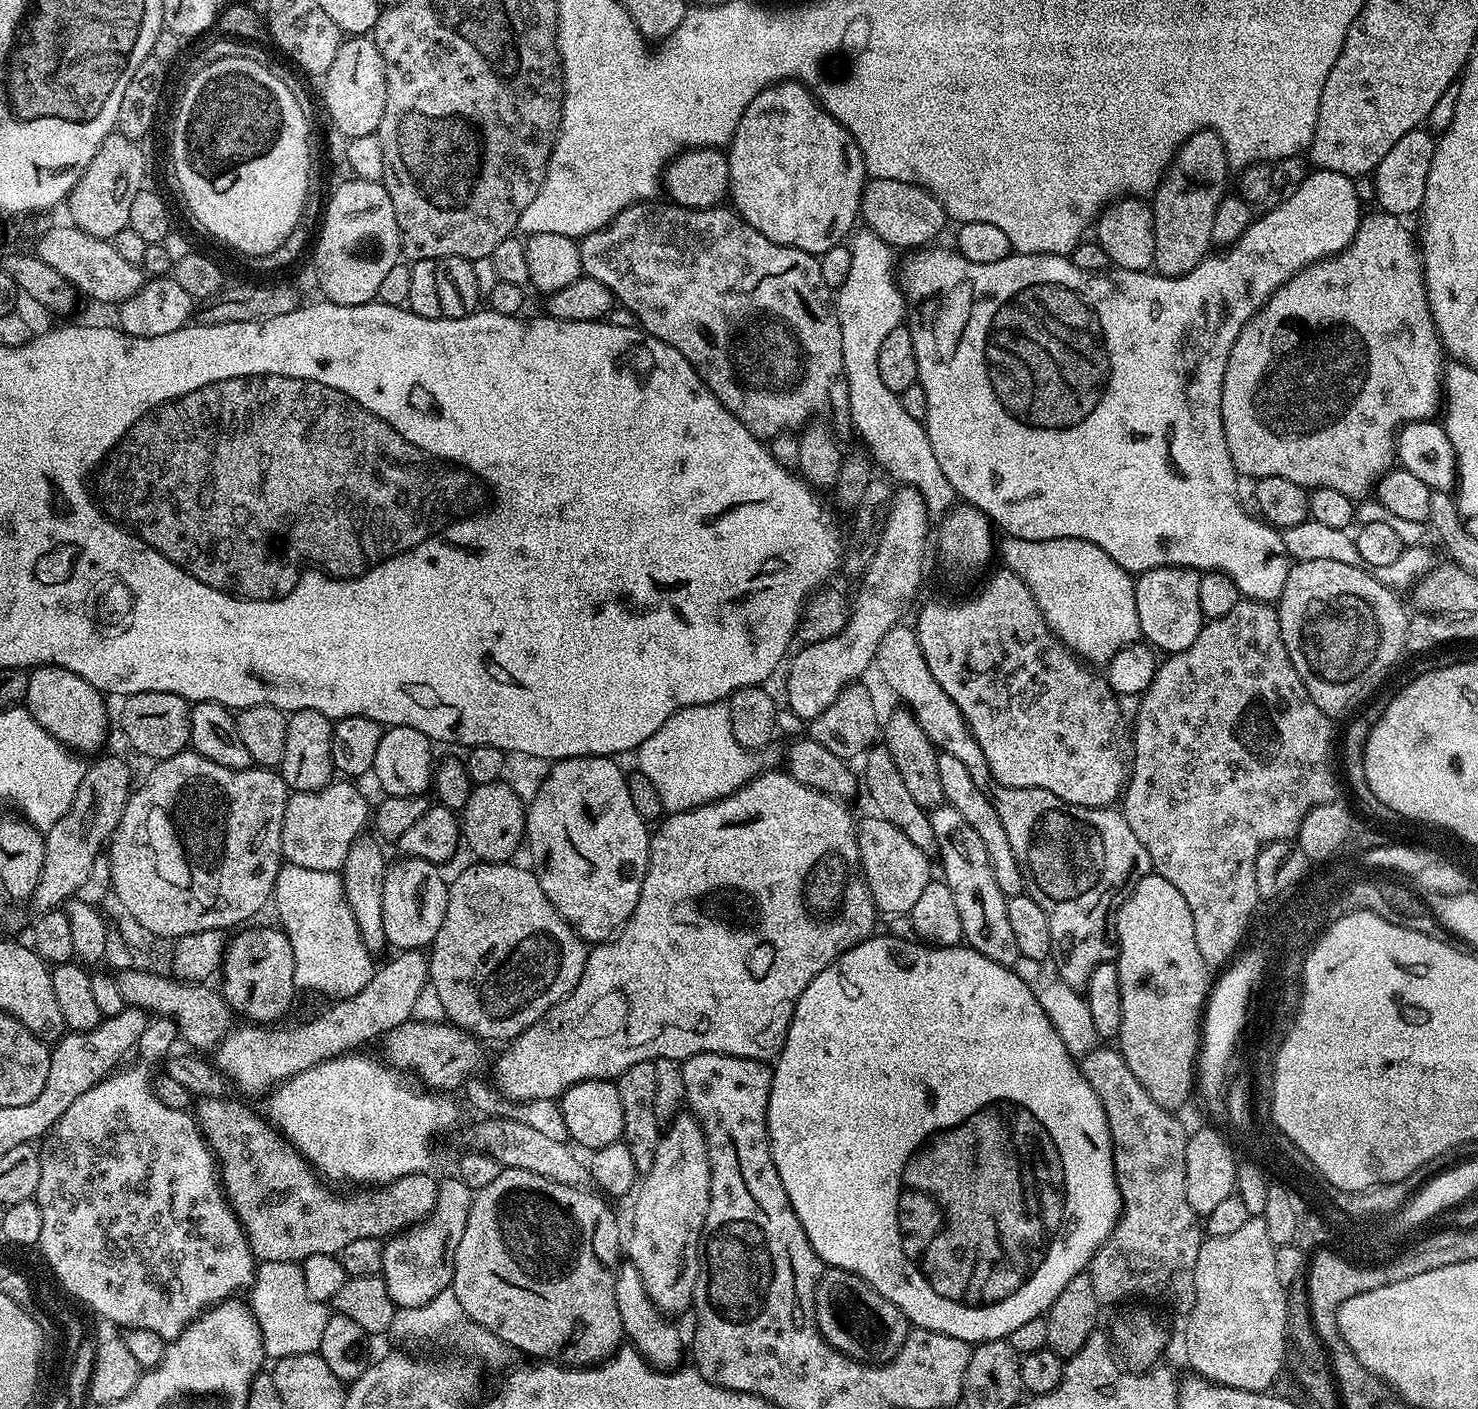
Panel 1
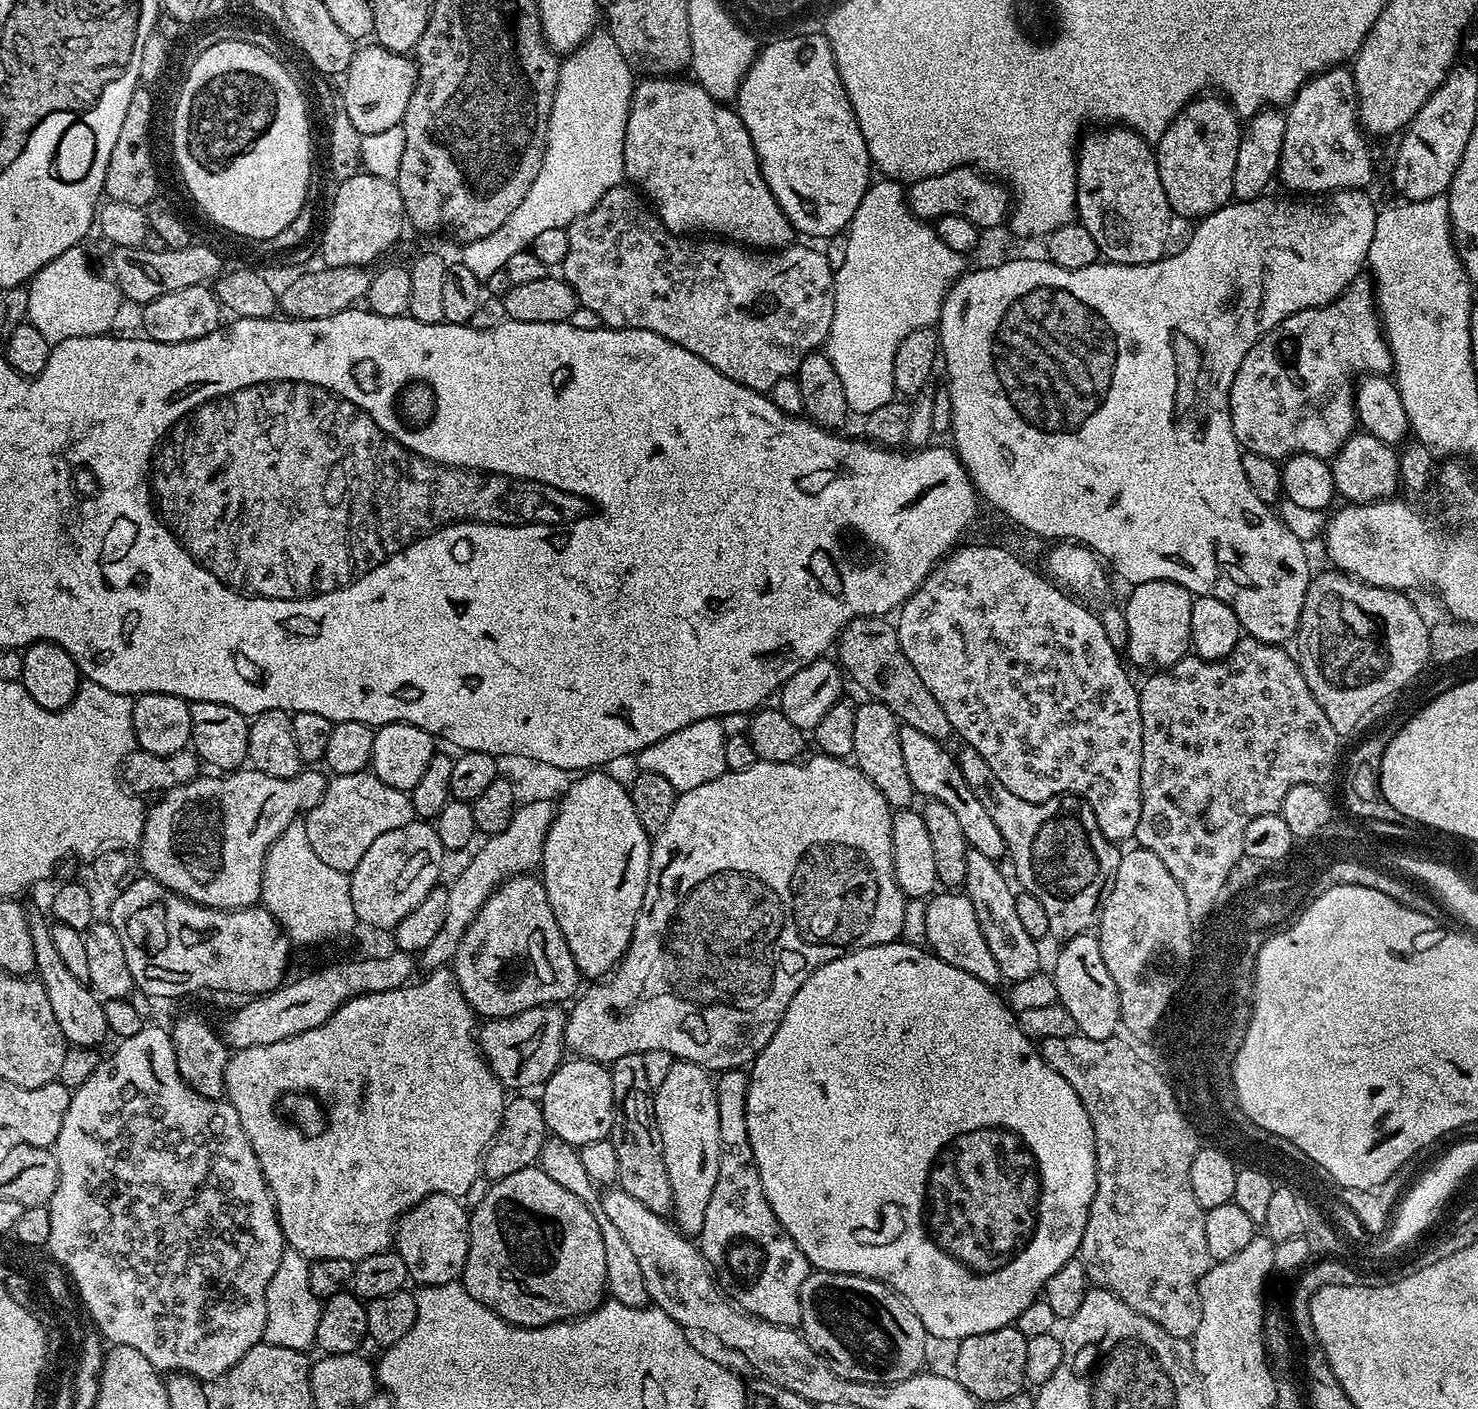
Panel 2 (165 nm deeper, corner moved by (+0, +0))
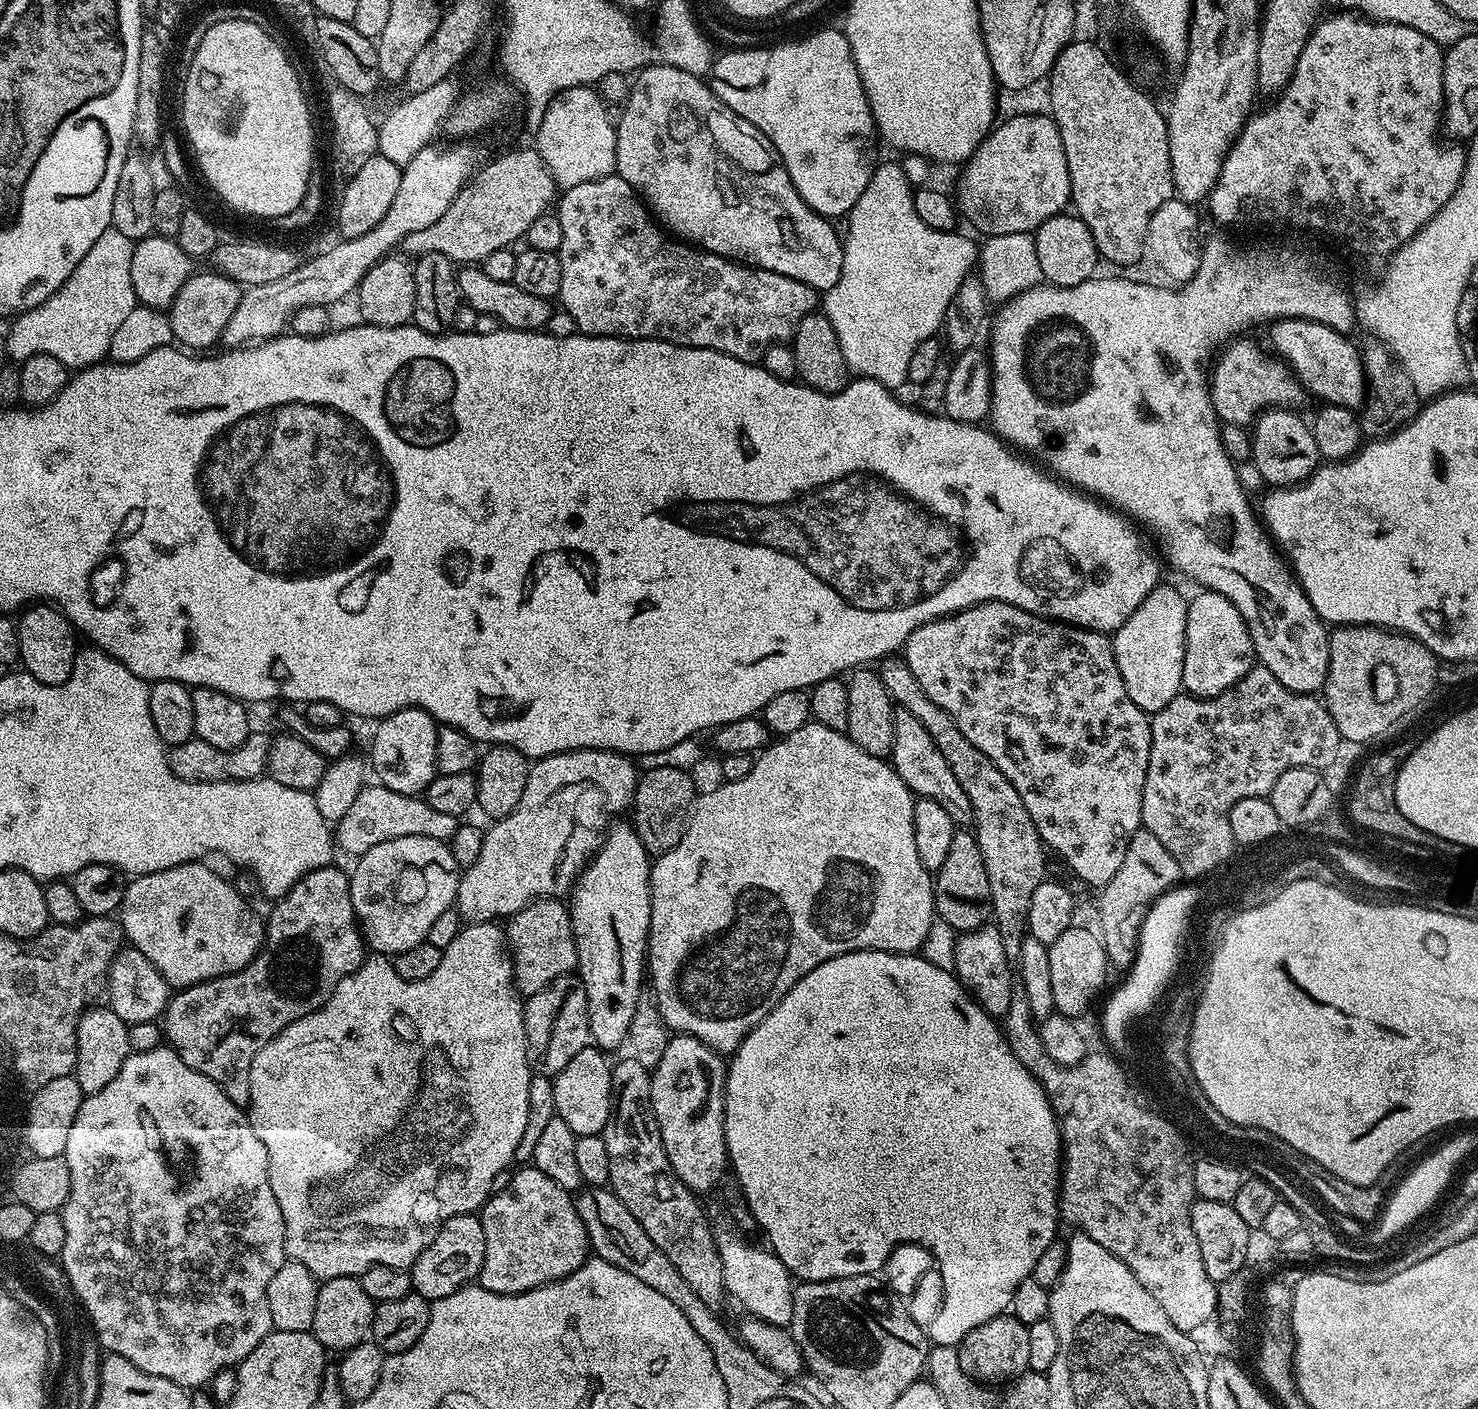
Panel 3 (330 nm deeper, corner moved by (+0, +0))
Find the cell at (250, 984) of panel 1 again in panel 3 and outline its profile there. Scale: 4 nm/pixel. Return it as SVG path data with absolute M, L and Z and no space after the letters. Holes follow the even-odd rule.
M204 862L179 864L161 872L129 879L118 909L118 923L127 943L142 950L158 974L162 974L164 981L176 990L242 970L260 953L266 927L265 921L252 913L243 894L214 869L207 868Z

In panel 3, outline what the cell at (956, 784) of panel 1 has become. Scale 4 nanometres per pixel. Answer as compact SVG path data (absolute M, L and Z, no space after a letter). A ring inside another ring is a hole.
M897 707L894 714L894 746L890 763L898 778L902 778L904 785L917 797L938 802L938 806L950 814L957 826L972 824L970 798L966 798L966 790L962 790L962 785L958 783L958 778L954 778L946 758L942 758L942 750L934 746L934 738L930 738L926 726L922 726L922 722L918 722L910 710L901 707Z

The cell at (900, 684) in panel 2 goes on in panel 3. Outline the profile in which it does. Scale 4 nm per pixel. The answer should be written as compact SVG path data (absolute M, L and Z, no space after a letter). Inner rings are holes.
M885 659L882 675L893 701L899 707L910 710L910 714L914 714L914 718L918 718L918 722L926 726L930 738L934 738L934 746L942 750L942 758L946 758L954 778L958 778L962 790L966 790L966 798L970 798L974 835L978 850L982 850L982 862L986 862L986 874L990 878L994 927L1002 934L1002 946L1006 946L1008 957L1015 957L1026 936L1030 898L1034 898L1034 890L1038 890L1038 886L1046 878L1046 845L1040 839L1026 806L1022 806L1018 790L1014 790L1006 774L1002 774L1002 770L998 770L998 766L994 766L994 762L990 762L990 758L986 758L986 754L982 754L982 750L978 750L978 746L974 746L970 738L966 738L966 734L958 730L954 718L950 718L950 714L946 714L942 706L926 698L926 690L918 686L918 678L914 678L903 659Z

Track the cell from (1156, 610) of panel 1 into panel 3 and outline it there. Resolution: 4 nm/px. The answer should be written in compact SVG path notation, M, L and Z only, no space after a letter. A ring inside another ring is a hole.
M1161 582L1150 590L1150 594L1146 594L1142 606L1138 606L1134 614L1130 614L1130 618L1126 618L1126 622L1122 622L1122 626L1111 637L1114 658L1118 662L1122 682L1126 682L1126 694L1130 694L1134 706L1149 714L1162 710L1162 706L1170 706L1173 698L1181 695L1188 601L1187 595L1183 596L1178 589L1171 588L1167 582Z

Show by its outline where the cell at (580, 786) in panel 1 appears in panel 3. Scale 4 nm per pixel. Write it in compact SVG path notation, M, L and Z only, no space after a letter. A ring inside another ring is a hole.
M613 823L607 829L600 848L588 861L570 889L568 913L572 916L572 933L576 939L576 968L586 986L588 1003L588 1034L591 1043L601 1050L625 1043L630 1030L630 1018L642 999L640 983L646 980L646 949L648 927L652 913L652 864L631 823Z

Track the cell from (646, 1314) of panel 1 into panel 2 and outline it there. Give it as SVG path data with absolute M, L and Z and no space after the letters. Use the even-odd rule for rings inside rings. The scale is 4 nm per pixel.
M549 1138L544 1141L540 1151L538 1167L541 1168L547 1176L554 1178L558 1186L566 1186L570 1194L574 1194L594 1214L594 1222L598 1222L598 1230L602 1234L602 1246L606 1246L606 1292L611 1299L622 1302L626 1306L634 1308L643 1308L649 1303L646 1290L646 1282L642 1279L642 1270L638 1266L635 1255L630 1251L630 1245L622 1238L618 1226L606 1218L606 1210L602 1210L600 1205L601 1197L598 1195L597 1185L592 1183L590 1174L586 1174L582 1166L580 1149L574 1147L570 1142L562 1142L555 1138Z

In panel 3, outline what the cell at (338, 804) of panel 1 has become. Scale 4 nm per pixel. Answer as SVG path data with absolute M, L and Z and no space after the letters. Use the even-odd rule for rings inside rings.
M379 782L369 783L354 798L354 806L350 806L346 816L338 821L334 828L334 840L344 852L349 852L352 858L366 854L378 842L390 842L390 838L406 838L407 836L425 836L445 842L451 841L458 827L457 817L442 814L434 810L427 799L419 795L407 796L385 788Z

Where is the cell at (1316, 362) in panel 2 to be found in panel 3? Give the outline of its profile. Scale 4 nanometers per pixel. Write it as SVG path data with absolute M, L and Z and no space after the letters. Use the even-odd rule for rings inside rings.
M1236 338L1231 341L1215 357L1214 363L1210 369L1210 387L1212 390L1212 405L1216 411L1217 417L1224 424L1243 424L1251 425L1261 412L1266 412L1270 408L1292 408L1300 399L1306 396L1304 387L1296 380L1296 375L1288 367L1285 361L1271 351L1259 348L1252 340L1248 338Z

